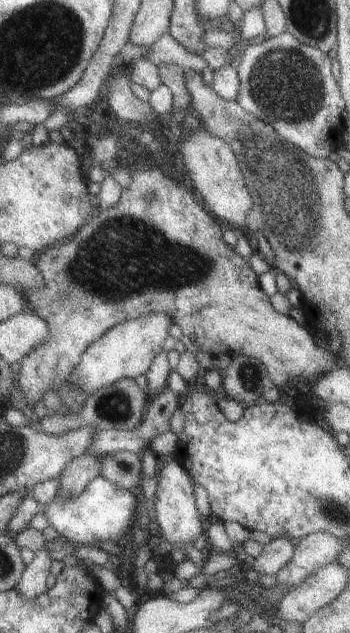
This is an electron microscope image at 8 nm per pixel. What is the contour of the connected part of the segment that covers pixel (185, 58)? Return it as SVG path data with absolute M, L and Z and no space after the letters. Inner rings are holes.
M167 33L158 39L150 48L148 54L142 58L149 58L158 66L164 63L180 65L185 71L194 71L202 74L206 68L206 61L202 55L189 53L181 42L178 42Z

